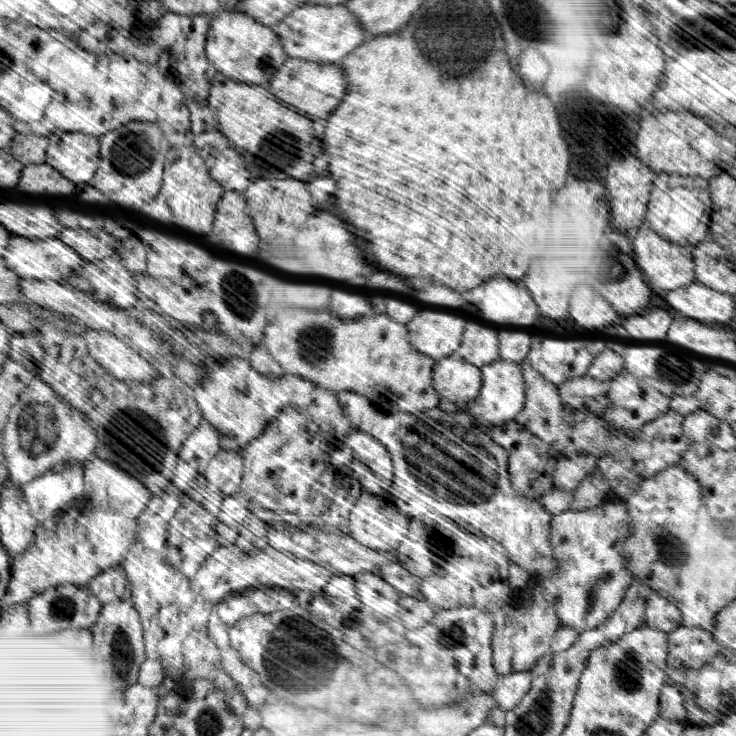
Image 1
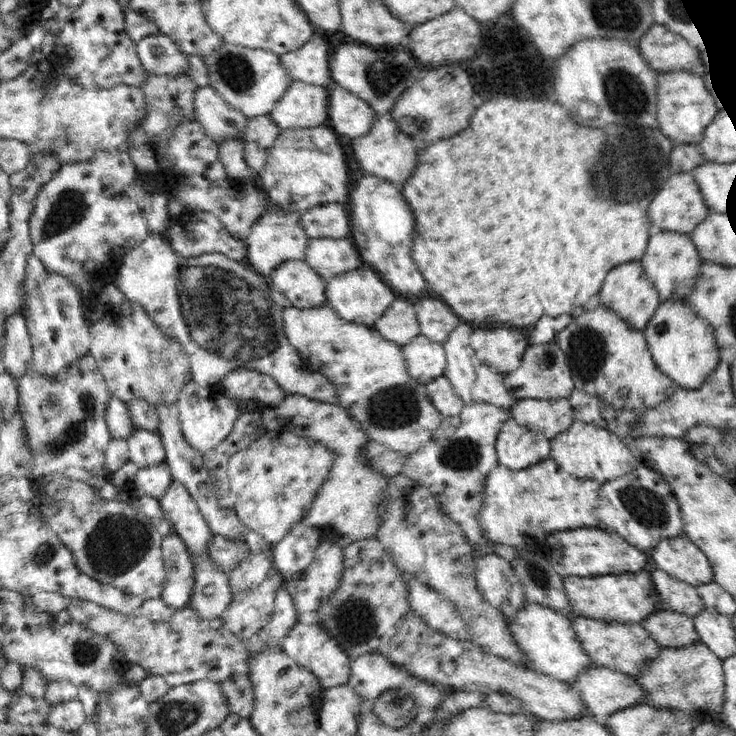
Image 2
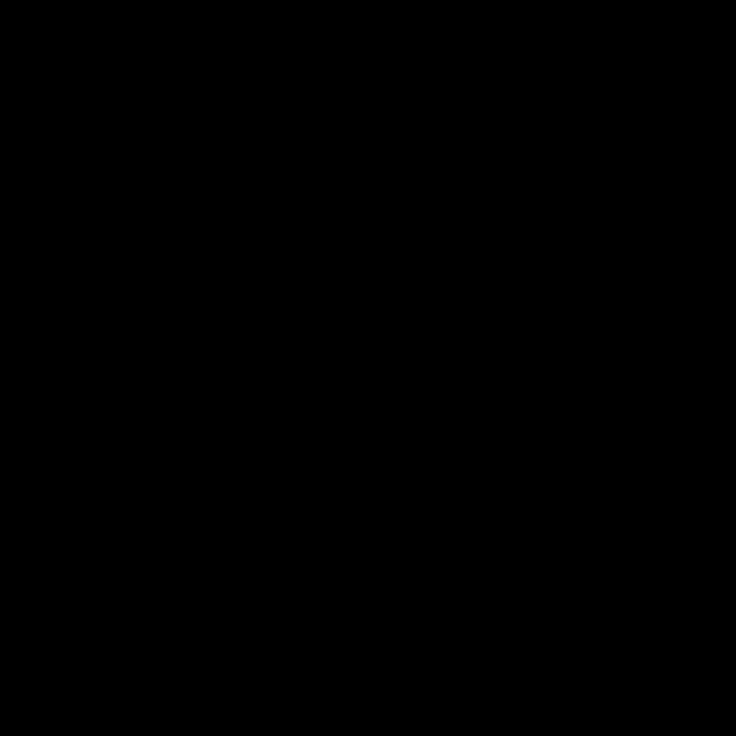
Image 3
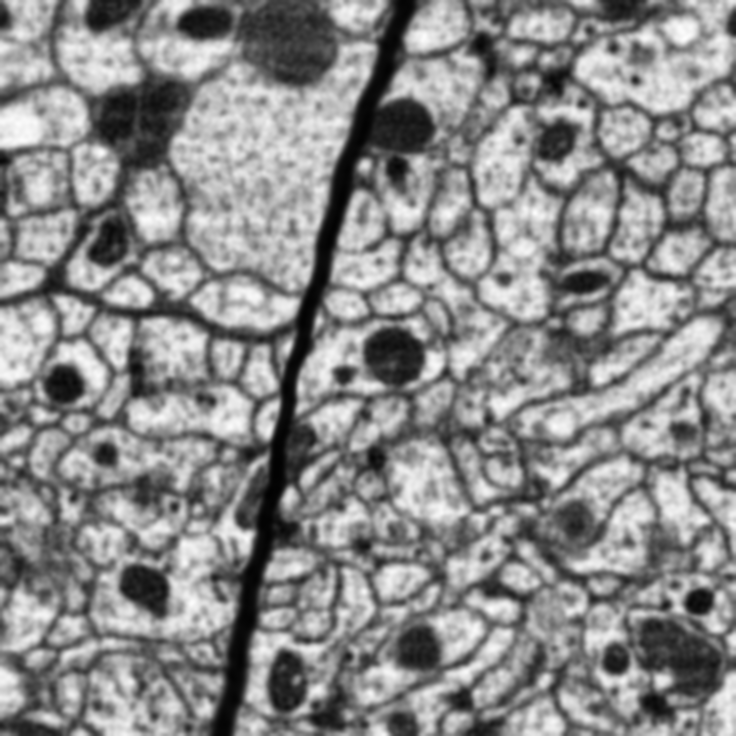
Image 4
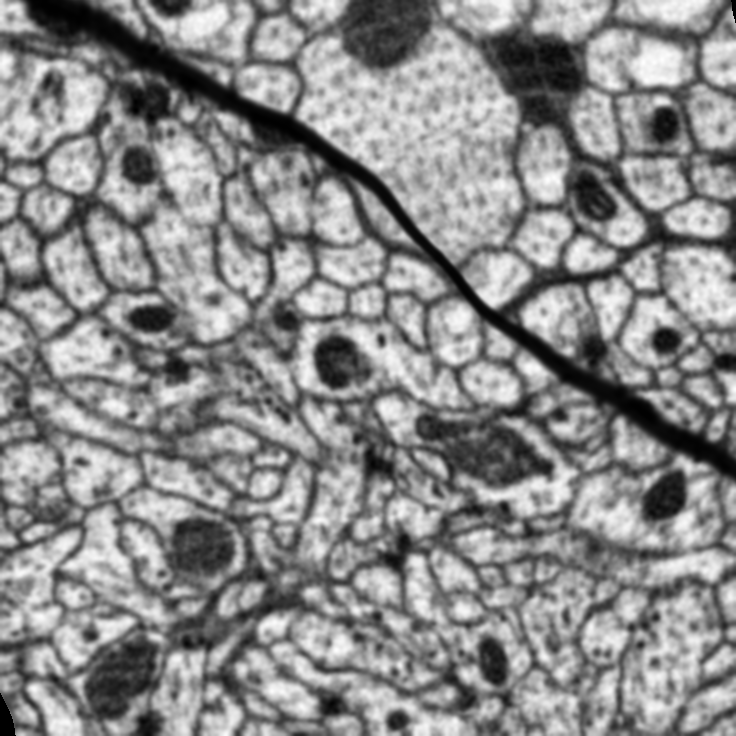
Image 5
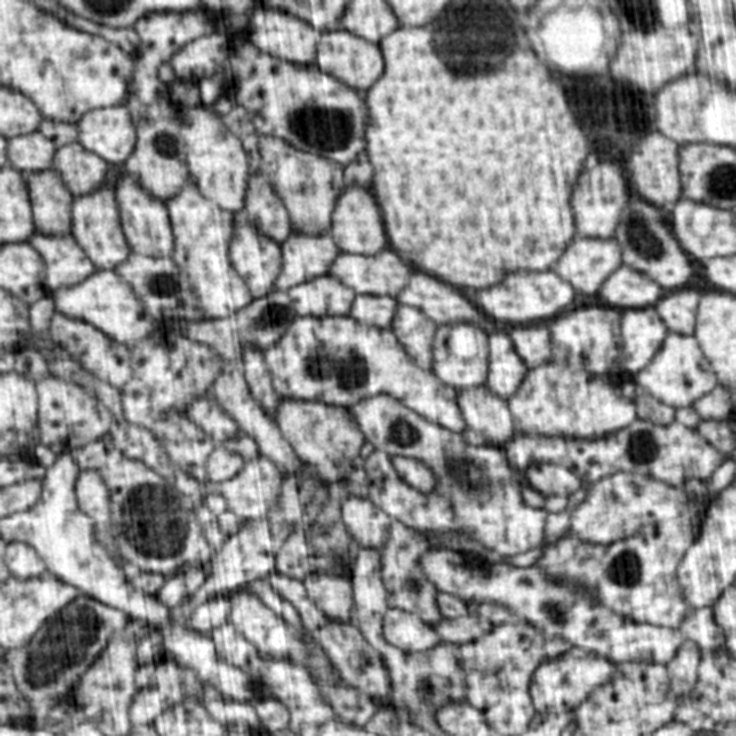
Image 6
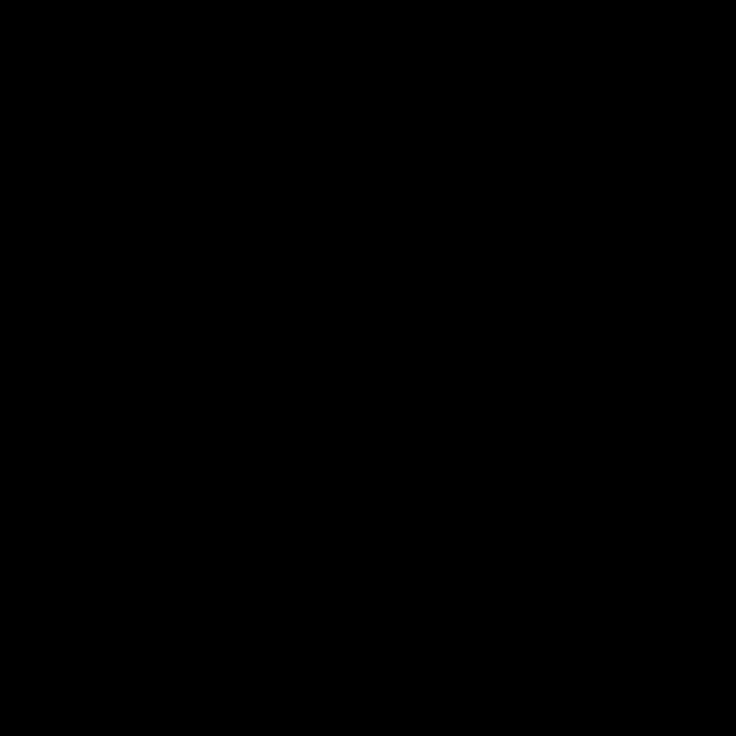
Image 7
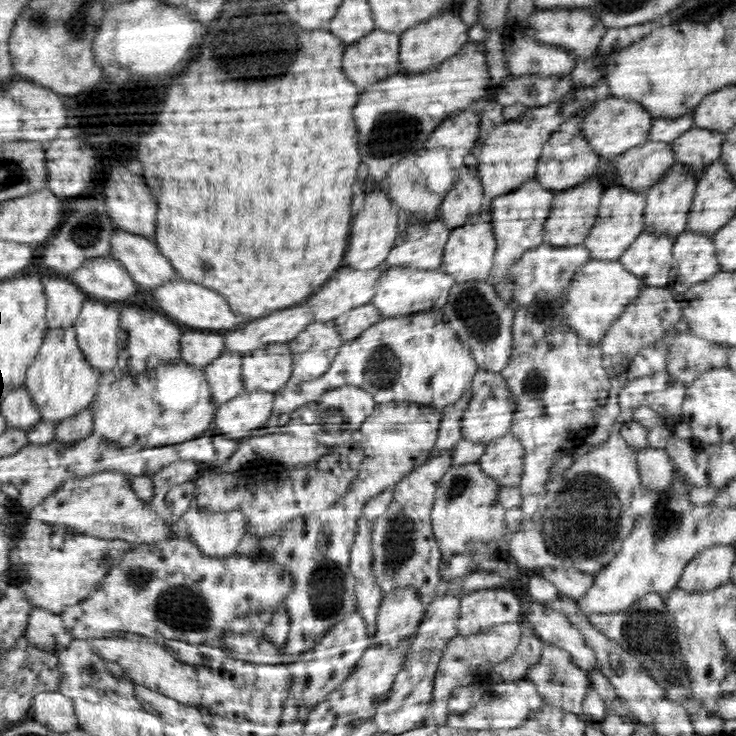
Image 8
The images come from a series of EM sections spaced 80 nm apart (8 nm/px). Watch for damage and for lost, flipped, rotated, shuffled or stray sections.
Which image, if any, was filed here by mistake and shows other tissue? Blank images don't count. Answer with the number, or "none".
none

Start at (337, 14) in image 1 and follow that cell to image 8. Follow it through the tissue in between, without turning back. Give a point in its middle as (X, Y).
(353, 19)

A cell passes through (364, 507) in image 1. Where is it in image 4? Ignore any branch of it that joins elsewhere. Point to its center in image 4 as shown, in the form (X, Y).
(341, 527)

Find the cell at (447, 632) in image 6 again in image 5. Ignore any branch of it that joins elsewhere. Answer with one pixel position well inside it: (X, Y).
(504, 596)

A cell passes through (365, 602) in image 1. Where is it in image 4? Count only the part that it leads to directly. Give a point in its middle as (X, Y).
(317, 591)

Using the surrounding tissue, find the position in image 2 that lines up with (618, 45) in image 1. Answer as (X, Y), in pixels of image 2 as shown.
(580, 14)

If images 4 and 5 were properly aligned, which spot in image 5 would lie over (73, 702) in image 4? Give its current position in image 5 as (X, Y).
(729, 617)

